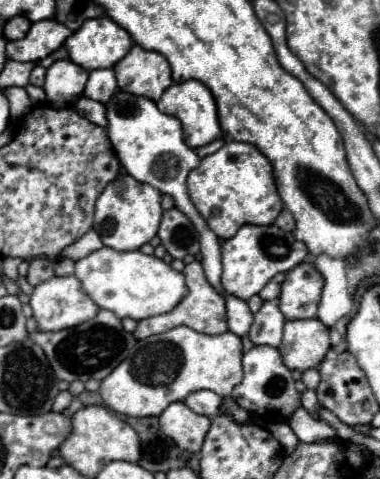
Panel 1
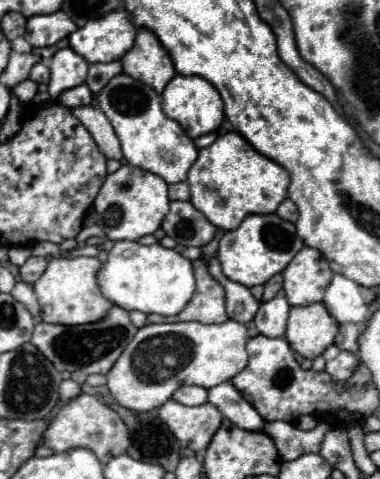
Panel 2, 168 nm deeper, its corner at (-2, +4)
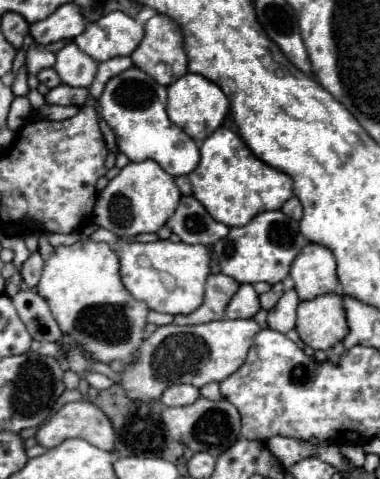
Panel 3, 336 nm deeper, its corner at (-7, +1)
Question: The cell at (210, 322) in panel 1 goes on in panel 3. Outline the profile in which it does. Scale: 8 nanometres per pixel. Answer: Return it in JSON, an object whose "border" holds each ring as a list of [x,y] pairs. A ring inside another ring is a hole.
{"border":[[[212,274],[208,276],[206,282],[206,296],[204,302],[198,310],[194,310],[188,316],[176,316],[176,324],[202,324],[202,322],[212,322],[220,320],[224,316],[224,308],[230,302],[230,298],[238,290],[238,282],[234,278],[228,278],[226,274]]]}

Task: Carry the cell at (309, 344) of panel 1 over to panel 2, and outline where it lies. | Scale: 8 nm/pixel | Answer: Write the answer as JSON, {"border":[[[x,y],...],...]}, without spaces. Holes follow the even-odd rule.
{"border":[[[323,303],[291,307],[285,339],[289,341],[293,353],[305,359],[315,359],[333,345],[337,329],[339,323],[329,315]]]}

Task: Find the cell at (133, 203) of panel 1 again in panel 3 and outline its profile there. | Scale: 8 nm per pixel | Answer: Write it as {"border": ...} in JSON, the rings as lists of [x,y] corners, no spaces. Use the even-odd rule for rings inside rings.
{"border":[[[154,160],[130,162],[120,174],[108,182],[98,194],[94,206],[94,222],[118,236],[136,236],[142,232],[158,232],[180,204],[180,190],[174,176],[164,172]]]}

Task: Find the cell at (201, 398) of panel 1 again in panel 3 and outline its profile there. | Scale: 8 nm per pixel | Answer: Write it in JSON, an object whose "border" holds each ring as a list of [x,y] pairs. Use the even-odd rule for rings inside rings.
{"border":[[[176,384],[170,386],[168,390],[164,390],[164,394],[160,396],[160,402],[164,406],[186,406],[196,402],[196,398],[200,396],[198,388],[190,386],[190,384]]]}

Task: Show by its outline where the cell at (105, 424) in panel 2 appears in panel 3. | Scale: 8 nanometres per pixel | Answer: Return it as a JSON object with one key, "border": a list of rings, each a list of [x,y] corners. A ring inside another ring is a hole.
{"border":[[[86,400],[64,404],[36,432],[36,440],[44,448],[54,448],[66,438],[82,438],[96,448],[114,450],[114,428],[108,416]]]}

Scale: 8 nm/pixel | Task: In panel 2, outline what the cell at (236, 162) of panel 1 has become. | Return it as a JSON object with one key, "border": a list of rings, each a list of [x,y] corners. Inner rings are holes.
{"border":[[[231,131],[205,149],[199,149],[197,161],[189,169],[187,177],[191,189],[191,203],[201,211],[215,227],[231,231],[247,215],[275,213],[279,203],[287,197],[289,173],[279,163],[267,159],[247,143],[239,133]]]}

